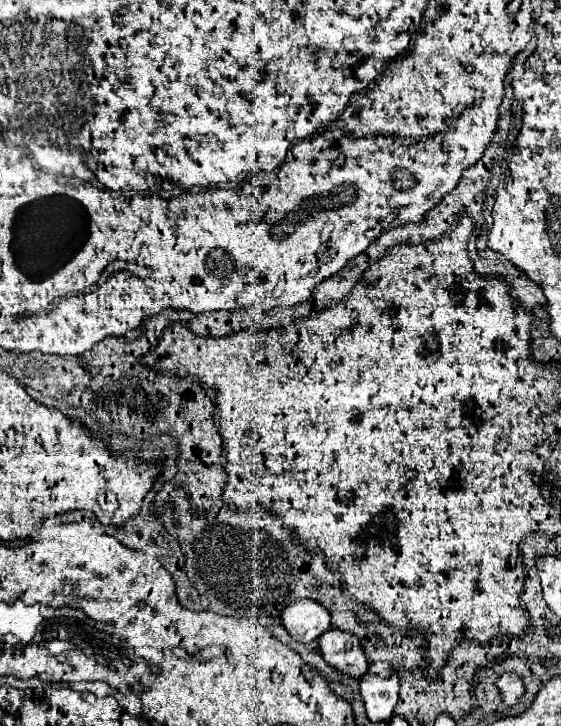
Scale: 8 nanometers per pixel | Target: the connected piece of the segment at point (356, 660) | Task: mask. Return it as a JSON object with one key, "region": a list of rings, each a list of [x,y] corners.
{"region":[[[329,629],[319,637],[319,649],[331,667],[355,679],[359,679],[369,665],[357,637],[347,631]]]}

